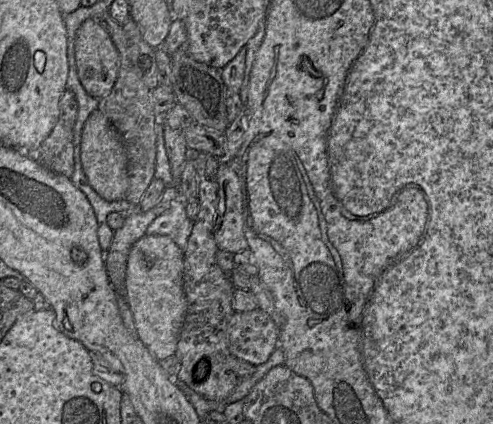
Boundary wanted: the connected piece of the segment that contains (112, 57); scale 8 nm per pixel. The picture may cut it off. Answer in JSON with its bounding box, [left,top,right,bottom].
[75,18,119,99]

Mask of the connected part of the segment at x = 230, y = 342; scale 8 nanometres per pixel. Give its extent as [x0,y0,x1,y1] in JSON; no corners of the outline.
[227,308,279,366]

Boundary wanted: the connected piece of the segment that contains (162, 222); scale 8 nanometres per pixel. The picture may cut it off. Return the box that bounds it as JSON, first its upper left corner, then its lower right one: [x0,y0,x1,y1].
[145,197,194,252]

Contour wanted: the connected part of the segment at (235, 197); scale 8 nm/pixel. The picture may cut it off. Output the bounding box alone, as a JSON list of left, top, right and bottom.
[214,162,248,254]

